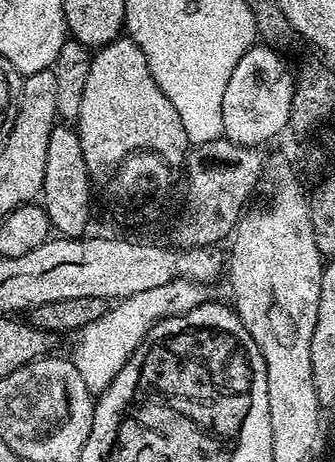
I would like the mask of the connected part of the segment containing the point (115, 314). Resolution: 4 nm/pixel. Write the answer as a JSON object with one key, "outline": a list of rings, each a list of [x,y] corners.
{"outline":[[[175,280],[160,288],[136,292],[136,296],[128,296],[111,305],[106,314],[100,316],[100,320],[77,331],[78,343],[74,346],[72,361],[80,376],[84,376],[84,384],[88,384],[91,394],[97,396],[105,390],[107,384],[118,375],[122,365],[134,355],[136,347],[159,318],[171,312],[185,312],[198,305],[198,286],[199,283],[194,280]]]}

